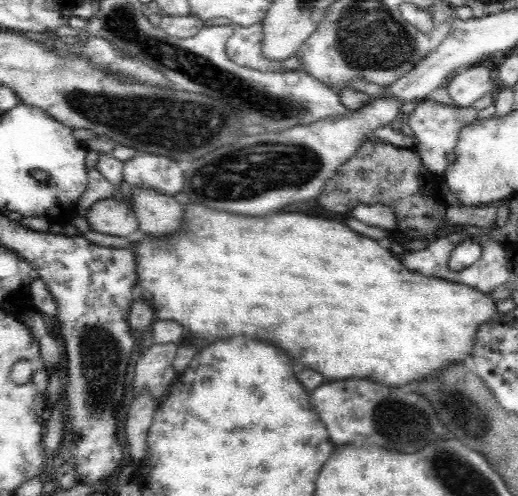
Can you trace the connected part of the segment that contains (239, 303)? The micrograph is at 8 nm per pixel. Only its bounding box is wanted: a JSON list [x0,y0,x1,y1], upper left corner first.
[129,203,499,386]

